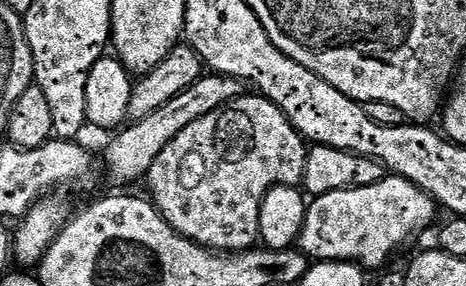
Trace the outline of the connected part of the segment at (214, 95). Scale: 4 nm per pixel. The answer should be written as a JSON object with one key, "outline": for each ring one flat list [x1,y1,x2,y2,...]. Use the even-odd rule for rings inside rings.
{"outline":[[204,75,197,83,193,83,185,91,181,91,165,107,150,113,145,119,128,124,114,134,115,137,107,145,107,169,115,181,139,181,146,178,153,167,157,155,161,153,181,131,197,119,209,115,213,111,230,105,237,97,244,96,244,82,235,77]]}

